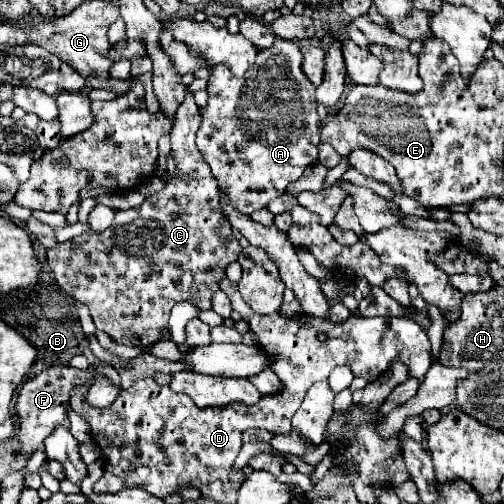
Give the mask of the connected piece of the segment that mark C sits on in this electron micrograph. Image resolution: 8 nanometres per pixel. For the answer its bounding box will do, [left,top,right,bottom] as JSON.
[47,92,239,346]

